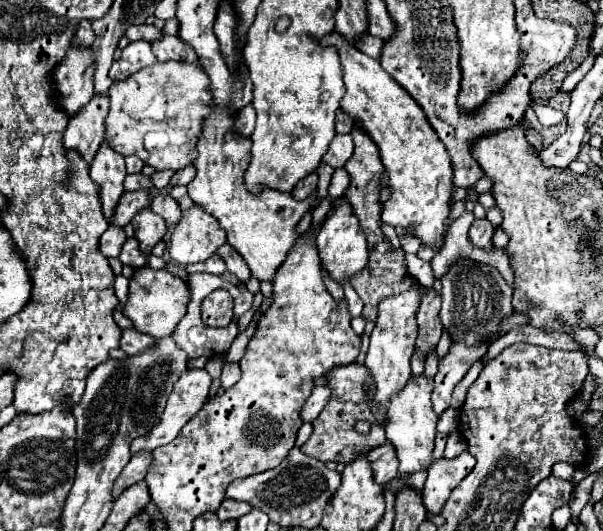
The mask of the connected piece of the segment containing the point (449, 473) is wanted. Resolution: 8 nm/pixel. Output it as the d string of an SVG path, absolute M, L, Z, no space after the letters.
M463 452L457 458L439 458L429 468L429 476L423 488L423 504L429 512L439 514L441 506L449 498L451 490L473 470L475 458L470 452Z

